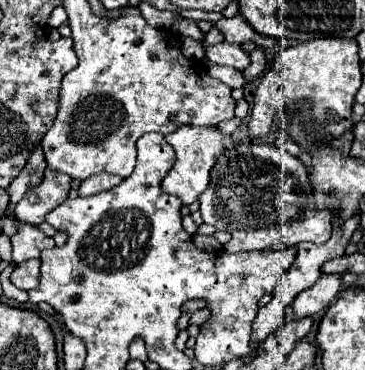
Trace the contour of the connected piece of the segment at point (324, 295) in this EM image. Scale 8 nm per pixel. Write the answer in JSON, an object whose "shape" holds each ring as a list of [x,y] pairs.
{"shape":[[[322,275],[312,289],[306,289],[306,293],[300,293],[294,299],[292,309],[296,319],[320,315],[338,297],[340,287],[340,275]]]}

